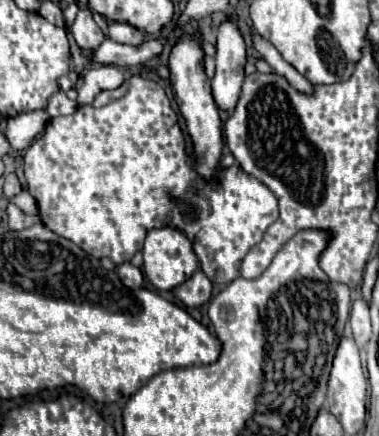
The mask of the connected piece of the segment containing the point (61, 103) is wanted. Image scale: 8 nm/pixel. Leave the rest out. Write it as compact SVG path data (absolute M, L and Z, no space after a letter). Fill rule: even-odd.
M63 90L55 92L55 94L49 98L49 102L47 102L47 112L49 112L51 116L73 114L73 112L75 112L75 108L77 108L77 104L75 104L75 102L71 102L71 100L65 96L65 92L63 92Z

